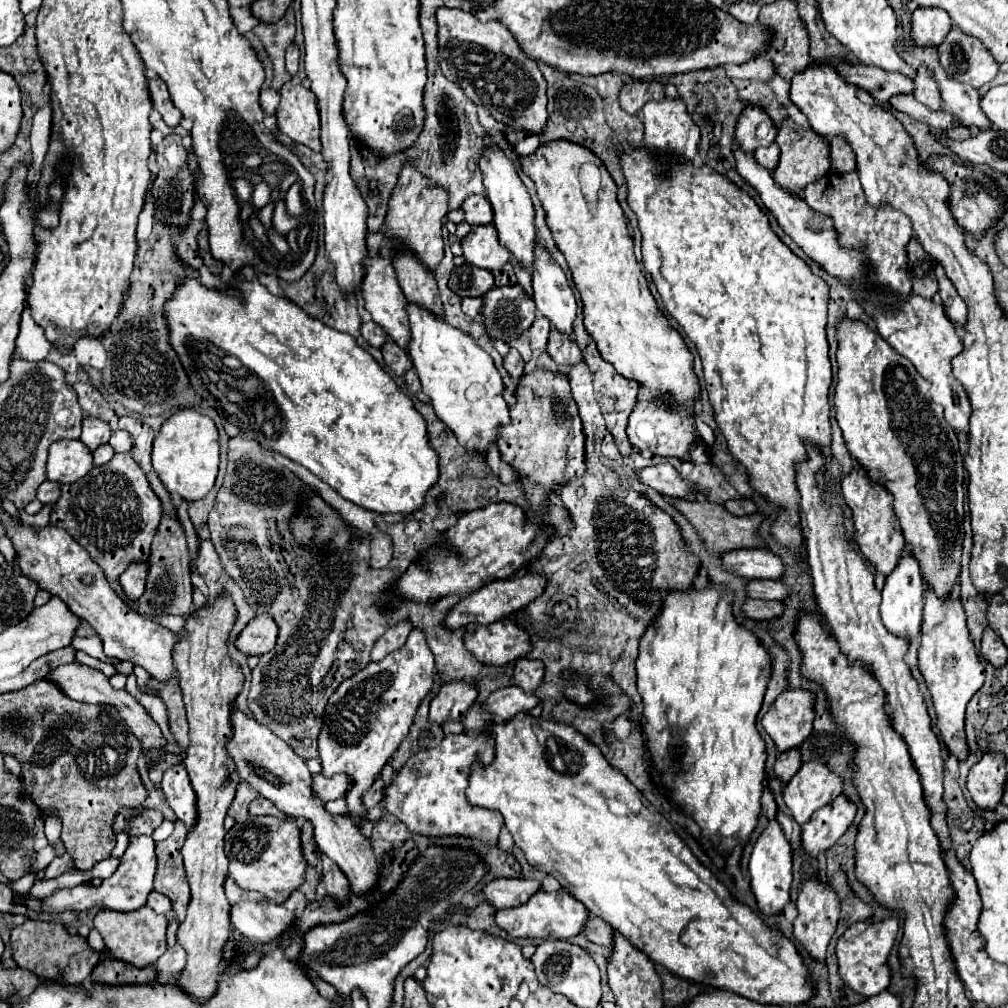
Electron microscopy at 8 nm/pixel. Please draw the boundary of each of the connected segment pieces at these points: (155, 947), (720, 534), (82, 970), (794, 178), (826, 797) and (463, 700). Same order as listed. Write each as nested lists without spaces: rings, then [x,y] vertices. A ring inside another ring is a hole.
[[[142,906],[132,912],[116,912],[116,910],[102,910],[94,918],[94,928],[102,934],[110,954],[122,962],[128,962],[136,968],[152,966],[166,950],[166,916],[152,912],[152,908]]]
[[[672,500],[672,506],[696,528],[700,540],[704,542],[704,548],[708,554],[722,554],[734,548],[758,548],[762,542],[756,538],[756,528],[762,520],[762,516],[752,514],[752,516],[732,516],[724,512],[722,504],[712,504],[708,500]]]
[[[20,924],[12,930],[12,956],[20,968],[28,968],[34,974],[56,980],[62,984],[86,984],[90,972],[100,962],[100,954],[92,952],[84,938],[68,934],[62,924]]]
[[[786,122],[776,136],[776,144],[780,146],[780,162],[776,170],[772,172],[778,186],[786,188],[790,194],[800,194],[806,184],[812,184],[820,178],[824,178],[830,170],[830,152],[828,152],[828,140],[818,136],[812,128],[796,128],[792,122]],[[798,134],[800,138],[794,140],[792,136]]]
[[[804,762],[782,790],[794,820],[802,826],[810,816],[842,794],[842,780],[820,762]]]
[[[448,682],[440,686],[438,694],[430,702],[430,714],[428,720],[436,724],[444,724],[448,720],[460,722],[462,716],[468,712],[468,708],[474,704],[478,692],[474,684],[466,682]]]

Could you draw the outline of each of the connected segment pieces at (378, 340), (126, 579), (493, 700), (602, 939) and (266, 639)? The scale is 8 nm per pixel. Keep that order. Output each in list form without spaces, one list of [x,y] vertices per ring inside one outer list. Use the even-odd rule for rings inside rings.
[[[366,322],[366,324],[362,324],[362,336],[364,336],[364,340],[366,340],[370,346],[374,346],[374,348],[382,348],[384,342],[388,340],[384,328],[382,328],[380,324],[376,324],[376,322]]]
[[[132,564],[120,576],[120,586],[122,586],[122,592],[128,600],[136,600],[142,596],[144,586],[146,586],[146,572],[148,572],[146,564]]]
[[[508,686],[492,692],[484,702],[484,710],[498,714],[504,720],[510,720],[518,712],[532,710],[538,702],[540,700],[536,700],[536,694],[524,692],[520,686]]]
[[[598,916],[588,918],[588,924],[584,928],[584,934],[594,944],[610,944],[612,942],[612,928],[606,926],[606,922],[600,920]]]
[[[258,614],[238,634],[236,648],[246,656],[260,656],[274,648],[276,636],[278,636],[278,628],[274,620],[268,614]]]

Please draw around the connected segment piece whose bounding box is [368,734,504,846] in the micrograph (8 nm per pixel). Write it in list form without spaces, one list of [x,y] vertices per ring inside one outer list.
[[[466,734],[460,736],[446,736],[442,744],[436,748],[424,750],[414,754],[408,764],[396,774],[394,782],[386,788],[386,796],[380,806],[368,812],[368,820],[376,822],[380,818],[380,810],[386,808],[394,814],[400,822],[408,826],[412,834],[428,836],[428,838],[442,838],[442,836],[464,836],[464,838],[478,838],[488,846],[498,844],[500,830],[504,820],[500,812],[492,812],[486,808],[470,806],[464,798],[468,788],[468,774],[470,766],[474,764],[476,756],[494,756],[492,740],[486,734],[470,738]]]

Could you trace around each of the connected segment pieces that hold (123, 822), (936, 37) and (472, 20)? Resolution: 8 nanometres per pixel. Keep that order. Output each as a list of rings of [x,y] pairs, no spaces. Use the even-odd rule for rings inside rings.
[[[122,808],[116,814],[116,820],[112,824],[114,834],[126,832],[128,836],[140,836],[140,834],[152,834],[164,816],[150,808]]]
[[[916,8],[912,12],[912,40],[918,46],[934,46],[938,48],[952,28],[952,20],[948,12],[940,8]]]
[[[438,8],[436,12],[438,20],[438,64],[448,80],[454,84],[460,84],[460,88],[466,92],[466,96],[476,104],[484,106],[484,110],[498,122],[510,124],[514,130],[524,128],[532,134],[540,134],[546,128],[548,112],[546,112],[546,82],[534,64],[534,60],[528,60],[520,46],[516,44],[514,36],[496,20],[480,22],[472,12],[464,12],[458,8]]]

